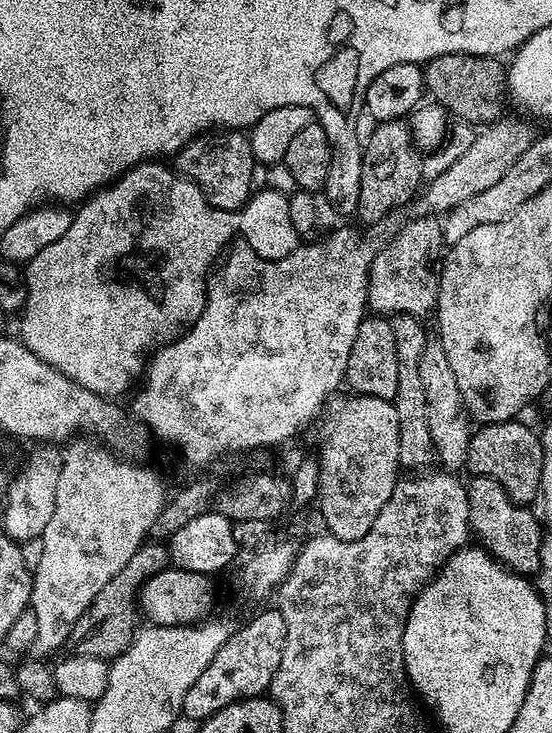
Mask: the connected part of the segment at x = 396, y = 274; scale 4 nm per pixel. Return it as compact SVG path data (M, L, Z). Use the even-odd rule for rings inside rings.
M423 215L410 221L385 248L383 245L370 266L368 308L377 316L391 318L396 315L412 315L424 318L427 312L429 315L436 307L440 285L436 267L441 263L446 248L444 230L435 215Z

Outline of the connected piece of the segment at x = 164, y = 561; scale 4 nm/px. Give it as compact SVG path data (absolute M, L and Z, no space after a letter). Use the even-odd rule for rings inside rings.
M145 542L141 544L134 558L130 558L130 562L126 562L126 566L122 566L122 570L118 570L118 574L114 574L114 578L110 578L106 586L102 586L102 591L98 594L98 598L94 598L86 614L82 614L78 622L74 622L68 638L73 645L76 643L75 655L99 656L100 659L107 661L122 655L138 631L136 620L138 621L140 585L145 580L149 580L155 572L169 567L169 564L168 549L163 543Z

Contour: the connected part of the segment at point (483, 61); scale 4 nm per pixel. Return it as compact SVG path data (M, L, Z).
M459 52L429 60L423 69L425 91L455 119L472 126L486 126L503 115L508 95L507 67L501 59Z

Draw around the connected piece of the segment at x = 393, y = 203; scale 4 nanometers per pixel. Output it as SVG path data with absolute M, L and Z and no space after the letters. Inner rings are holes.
M403 119L386 120L375 125L372 137L366 140L362 151L362 194L358 217L364 224L376 224L384 220L388 212L406 203L422 188L420 175L421 153L412 139L412 129Z

